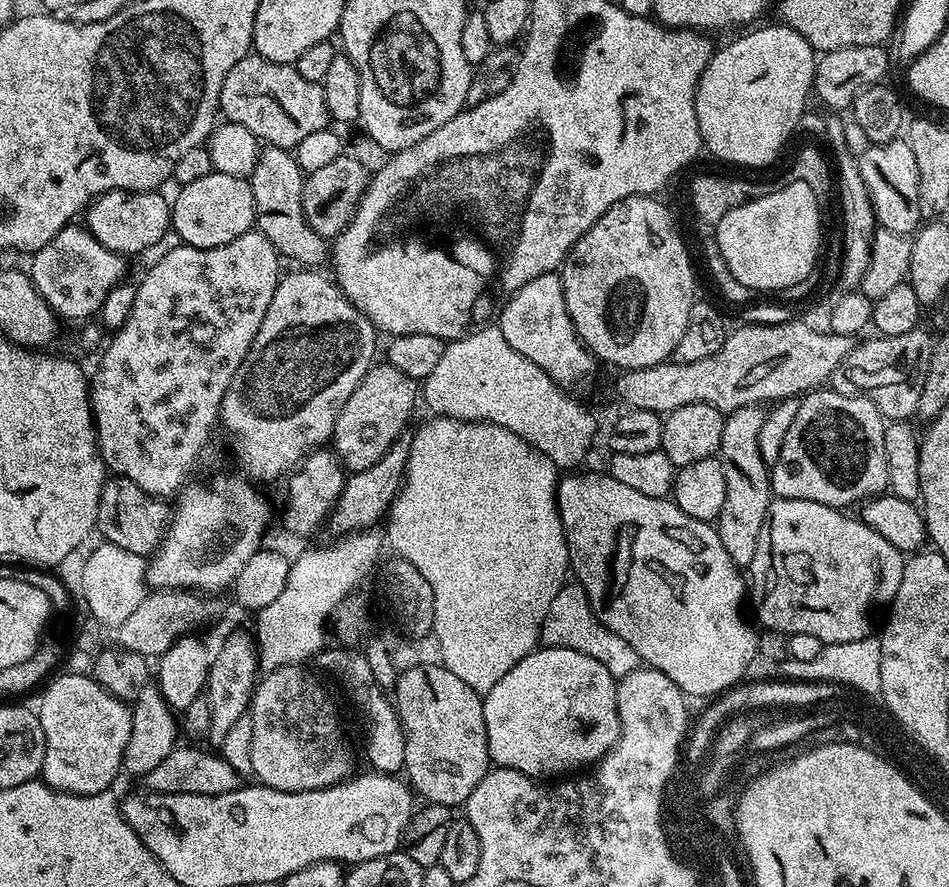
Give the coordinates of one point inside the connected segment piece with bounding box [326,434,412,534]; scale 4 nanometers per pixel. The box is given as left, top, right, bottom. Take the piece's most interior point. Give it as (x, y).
(367, 495)

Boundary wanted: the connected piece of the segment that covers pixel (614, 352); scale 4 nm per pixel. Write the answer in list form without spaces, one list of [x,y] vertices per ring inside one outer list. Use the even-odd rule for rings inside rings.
[[[649,194],[627,196],[614,202],[614,206],[610,206],[610,210],[606,210],[606,214],[602,214],[602,218],[598,218],[598,222],[594,222],[582,238],[578,238],[575,246],[568,251],[559,273],[566,310],[580,341],[597,361],[605,360],[616,370],[649,368],[665,363],[671,357],[674,346],[678,346],[678,338],[686,334],[690,310],[698,300],[696,276],[692,273],[688,248],[667,206],[656,199],[660,198]]]

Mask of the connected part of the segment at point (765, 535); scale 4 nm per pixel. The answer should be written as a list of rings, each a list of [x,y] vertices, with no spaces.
[[[786,498],[785,500],[773,499],[772,505],[768,507],[764,529],[758,538],[754,562],[750,565],[750,573],[752,572],[753,578],[764,580],[764,597],[760,600],[760,620],[765,629],[776,628],[778,631],[787,634],[793,632],[814,634],[814,638],[818,638],[824,645],[837,644],[838,642],[854,642],[873,635],[872,619],[880,611],[881,615],[891,605],[894,594],[898,590],[898,582],[902,582],[902,570],[904,569],[906,556],[905,553],[898,551],[894,546],[890,546],[890,542],[886,542],[886,538],[882,538],[882,534],[878,534],[878,530],[870,530],[870,526],[863,524],[855,515],[848,515],[852,514],[838,508],[822,506],[822,502],[806,502],[805,500],[795,500],[794,498]]]

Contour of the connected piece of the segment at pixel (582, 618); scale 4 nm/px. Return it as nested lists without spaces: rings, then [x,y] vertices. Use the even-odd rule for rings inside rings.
[[[566,582],[554,594],[554,602],[550,602],[550,614],[546,614],[546,622],[540,631],[540,644],[546,648],[569,648],[578,650],[578,654],[590,654],[610,674],[617,678],[630,674],[634,669],[641,667],[640,655],[630,646],[630,642],[618,638],[614,630],[610,630],[596,617],[594,610],[588,605],[586,590],[575,582]]]

